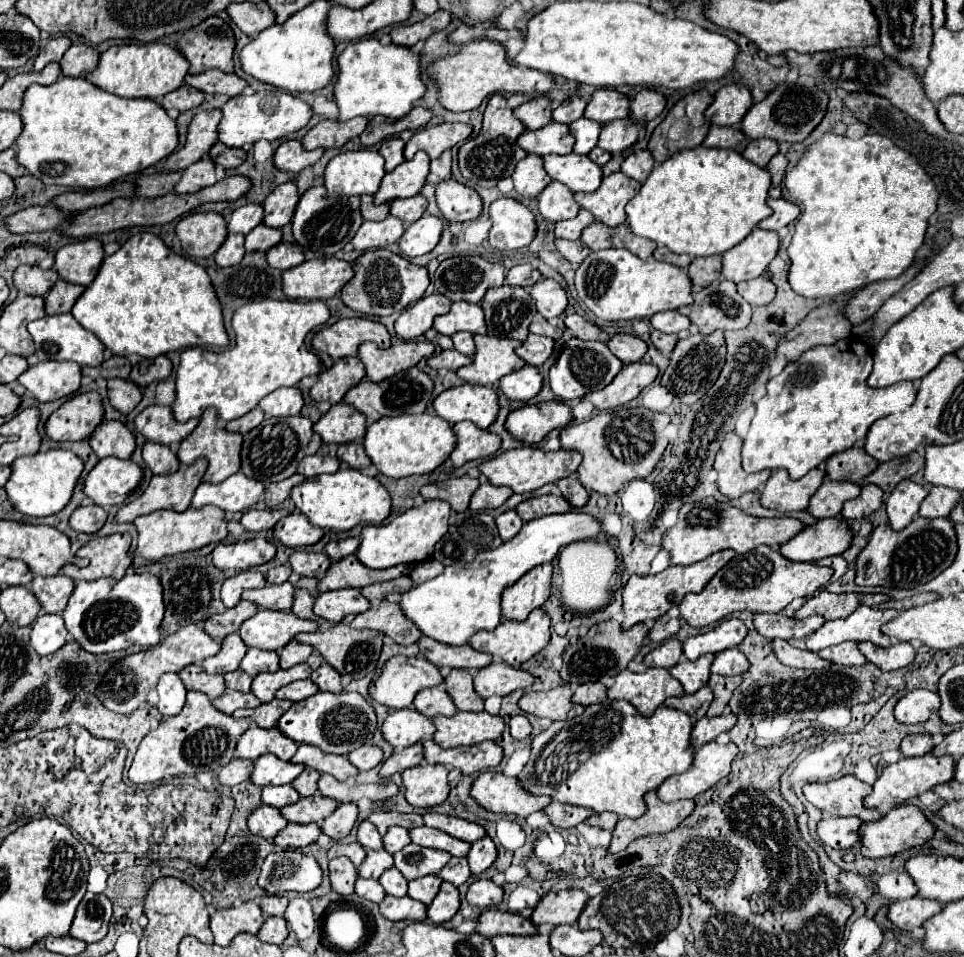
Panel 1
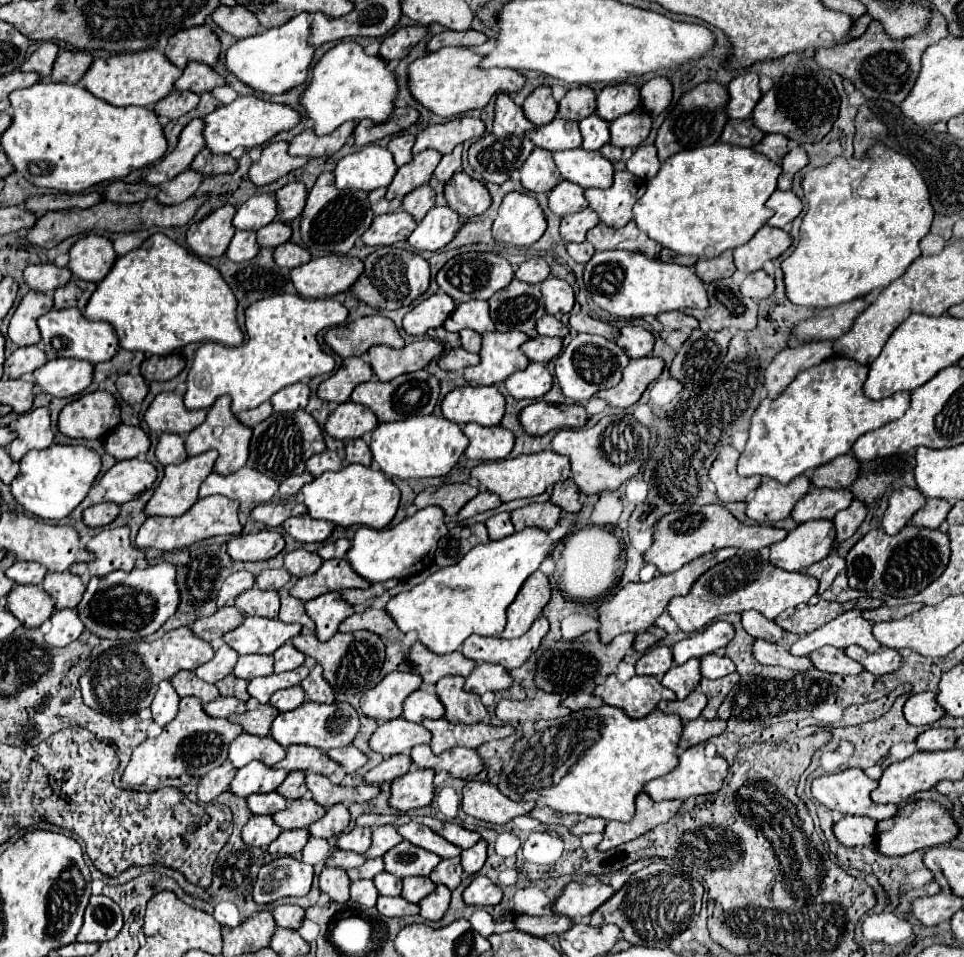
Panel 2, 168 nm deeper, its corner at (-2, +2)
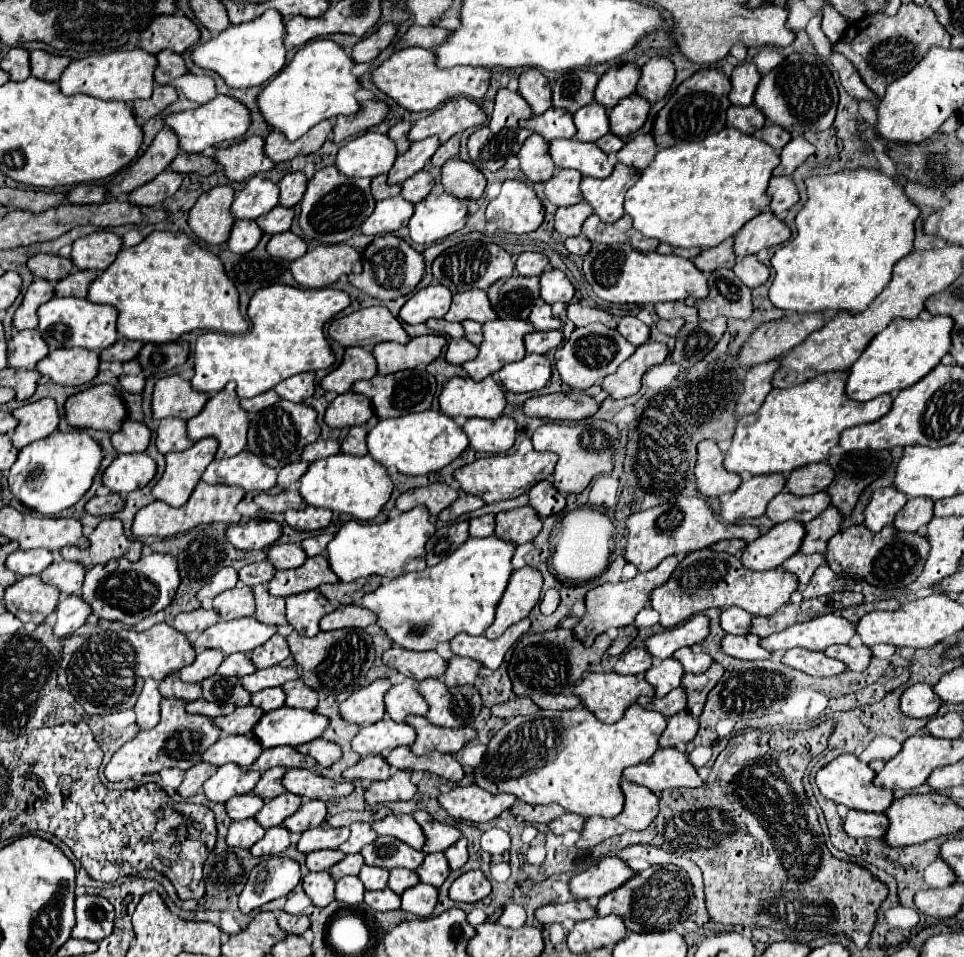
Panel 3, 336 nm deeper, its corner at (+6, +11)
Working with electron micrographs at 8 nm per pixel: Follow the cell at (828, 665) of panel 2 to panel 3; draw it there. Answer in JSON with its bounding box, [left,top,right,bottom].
[783,648,847,676]

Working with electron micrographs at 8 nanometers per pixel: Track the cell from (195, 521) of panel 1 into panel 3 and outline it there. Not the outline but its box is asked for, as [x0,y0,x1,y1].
[133,482,245,538]

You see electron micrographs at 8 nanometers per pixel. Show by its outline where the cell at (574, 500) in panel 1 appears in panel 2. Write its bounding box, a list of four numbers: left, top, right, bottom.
[549,479,581,513]

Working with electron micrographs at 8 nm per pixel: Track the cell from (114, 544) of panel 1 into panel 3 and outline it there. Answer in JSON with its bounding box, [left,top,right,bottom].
[61,518,143,568]

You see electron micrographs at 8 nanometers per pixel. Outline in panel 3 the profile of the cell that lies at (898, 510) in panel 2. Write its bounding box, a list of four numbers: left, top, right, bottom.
[865,486,909,532]

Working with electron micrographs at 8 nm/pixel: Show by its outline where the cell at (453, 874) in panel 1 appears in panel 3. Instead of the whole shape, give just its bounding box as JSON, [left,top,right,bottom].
[417,852,451,886]

